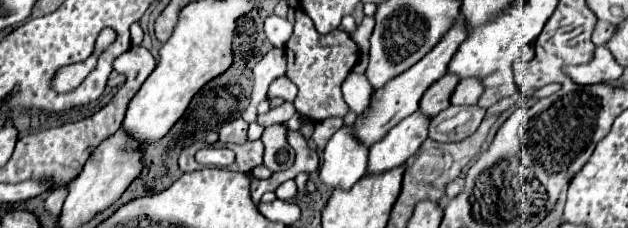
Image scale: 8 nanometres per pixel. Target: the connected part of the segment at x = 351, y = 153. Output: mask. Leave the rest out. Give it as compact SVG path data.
M340 128L324 148L324 158L318 170L320 182L328 188L350 190L362 176L368 164L368 148Z

